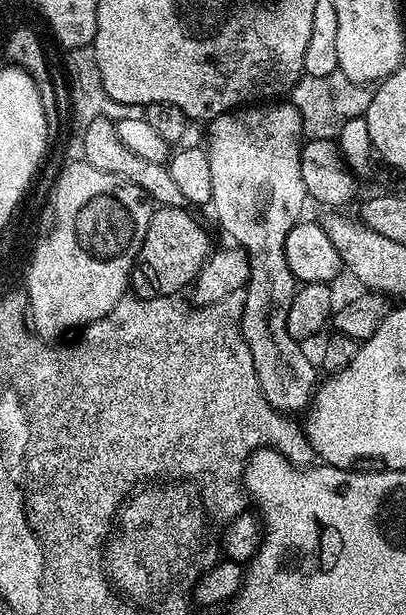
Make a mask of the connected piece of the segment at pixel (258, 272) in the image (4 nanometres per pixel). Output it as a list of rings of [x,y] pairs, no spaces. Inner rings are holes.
[[[250,103],[244,107],[232,109],[229,113],[224,113],[208,122],[209,129],[209,145],[207,144],[207,152],[211,159],[211,191],[213,199],[211,202],[211,210],[217,216],[217,221],[221,224],[221,229],[229,237],[234,237],[236,244],[245,250],[246,257],[249,258],[249,282],[245,284],[241,301],[241,321],[239,320],[239,328],[247,347],[251,351],[251,359],[255,359],[255,375],[259,379],[259,387],[263,391],[263,395],[267,399],[267,403],[271,403],[271,407],[276,409],[282,415],[293,415],[289,413],[304,414],[306,410],[312,406],[313,394],[319,384],[319,369],[316,364],[309,362],[309,357],[304,353],[302,342],[296,341],[287,331],[287,315],[291,309],[293,297],[297,294],[299,282],[293,277],[292,271],[288,266],[285,258],[285,240],[294,224],[302,220],[301,212],[305,209],[305,201],[307,202],[307,194],[303,187],[303,175],[299,172],[299,159],[301,158],[301,147],[303,144],[303,130],[301,128],[301,116],[299,111],[291,103],[285,105],[277,105],[281,103]]]

